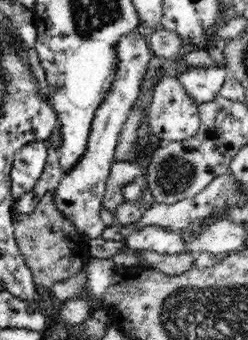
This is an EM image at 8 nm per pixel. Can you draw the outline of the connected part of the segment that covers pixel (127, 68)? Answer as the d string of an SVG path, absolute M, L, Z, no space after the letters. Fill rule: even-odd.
M137 32L122 35L116 43L117 69L113 75L112 84L105 94L104 100L97 106L94 118L91 120L91 131L88 135L87 148L84 156L77 162L73 170L64 172L62 180L54 190L54 205L58 211L72 221L76 230L84 237L94 239L101 237L106 225L102 221L100 207L104 198L107 180L114 164L113 154L124 122L128 118L132 106L142 88L144 74L148 70L148 62L153 52L146 38Z

